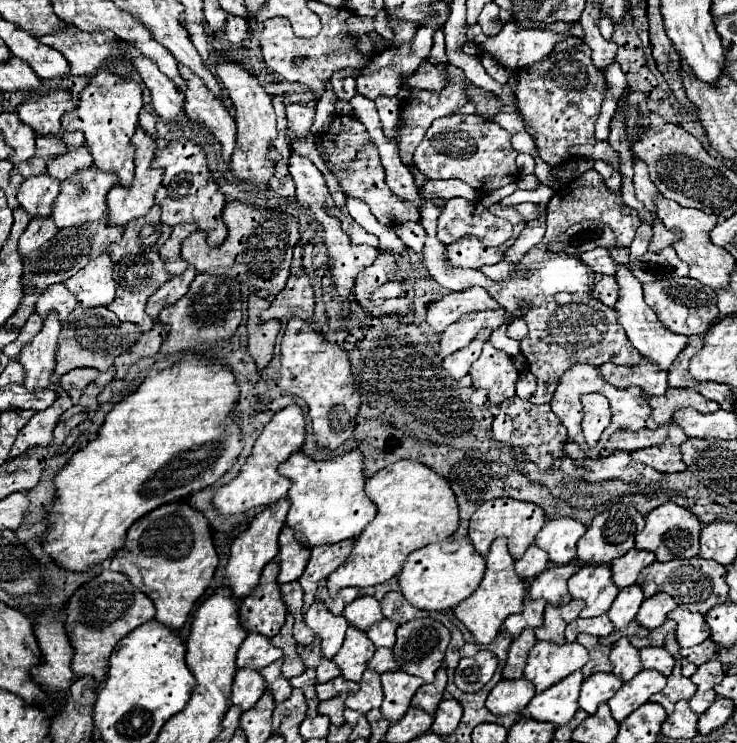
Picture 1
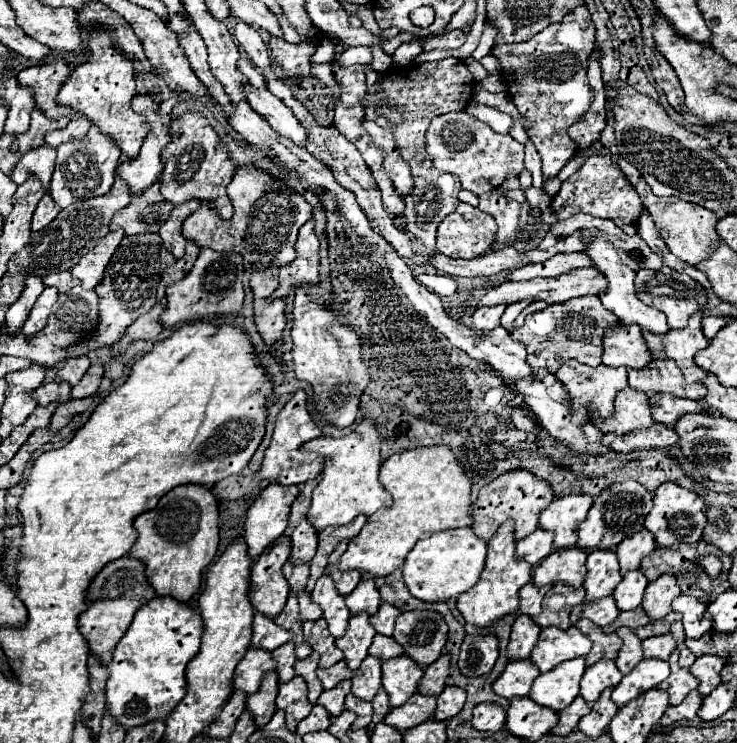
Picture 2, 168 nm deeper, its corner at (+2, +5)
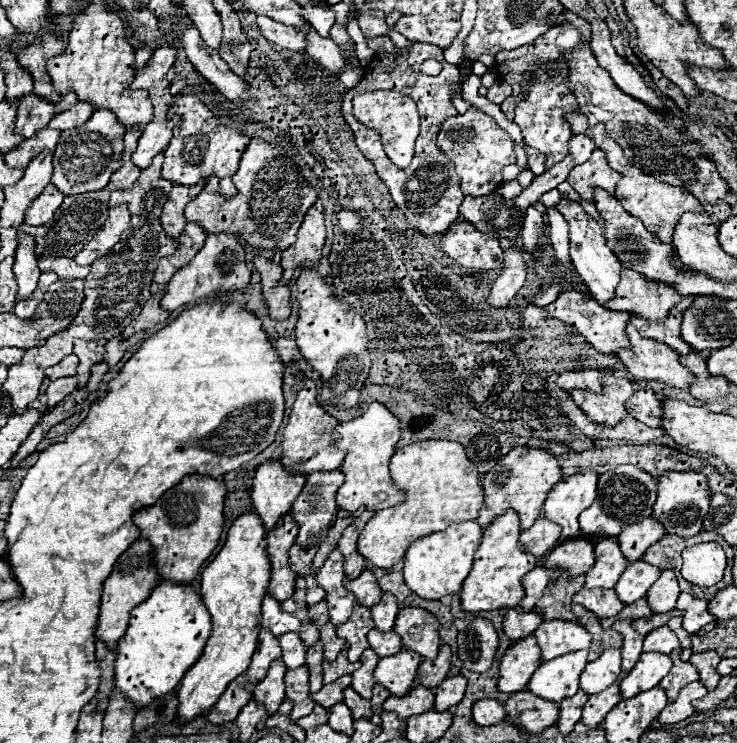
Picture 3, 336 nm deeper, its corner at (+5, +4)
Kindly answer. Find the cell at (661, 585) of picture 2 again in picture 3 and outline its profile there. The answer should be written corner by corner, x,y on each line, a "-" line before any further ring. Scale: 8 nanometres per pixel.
662,570
660,578
648,590
648,604
652,612
668,612
674,610
678,596
680,596
680,586
674,576
674,570

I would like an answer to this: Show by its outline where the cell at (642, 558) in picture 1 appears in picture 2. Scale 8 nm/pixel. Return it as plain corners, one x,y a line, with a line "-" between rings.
641,529
633,537
625,539
619,545
619,549
615,551
617,559
619,559
619,565
621,565
621,575
625,575
625,573
629,573
633,569
639,569
641,559
647,557
649,553
653,553
655,547
657,547
655,539
647,529

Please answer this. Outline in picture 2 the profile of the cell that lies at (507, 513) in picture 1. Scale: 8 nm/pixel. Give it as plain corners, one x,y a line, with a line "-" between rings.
517,469
513,473
505,473
503,477
497,477
495,481
491,481
489,485
485,485
479,491
477,501
473,503
471,529
477,533
479,539
489,541
495,535
495,531
499,529
501,523
505,523
507,519
513,519
515,537
523,539
539,527
539,515
553,499
555,499
553,491
551,491
547,481
541,481
541,479
533,477
531,473
527,473
523,469

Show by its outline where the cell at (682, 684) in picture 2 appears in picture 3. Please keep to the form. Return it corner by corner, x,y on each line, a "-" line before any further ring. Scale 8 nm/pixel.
672,650
670,656
672,656
674,666
672,666
672,670
664,676
664,680
660,682
660,686
666,690
666,696
668,696
668,700
672,702
686,684
698,680
698,670
696,670
690,662
682,662
682,660
680,660
680,650

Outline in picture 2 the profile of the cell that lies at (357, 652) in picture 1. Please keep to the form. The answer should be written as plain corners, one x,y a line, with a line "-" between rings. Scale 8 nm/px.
359,613
349,619
345,635
335,641
335,645
345,653
345,661
353,671
357,671
361,661
367,657
367,649
371,647
373,637
375,629
369,625
369,615

